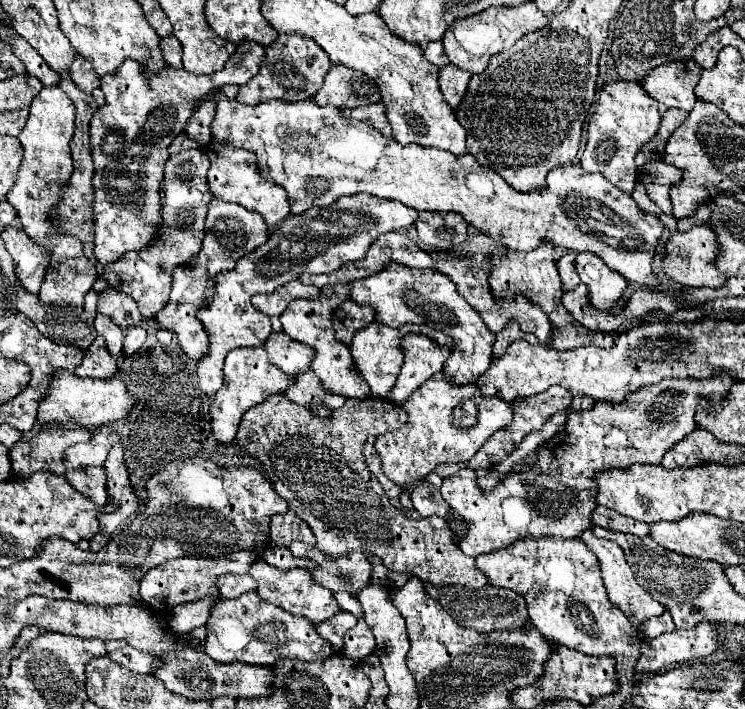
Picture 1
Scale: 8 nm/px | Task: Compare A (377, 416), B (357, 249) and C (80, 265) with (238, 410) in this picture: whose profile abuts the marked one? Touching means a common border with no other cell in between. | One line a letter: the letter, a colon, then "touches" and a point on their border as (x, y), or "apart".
A: touches (250, 408)
B: touches (224, 360)
C: apart

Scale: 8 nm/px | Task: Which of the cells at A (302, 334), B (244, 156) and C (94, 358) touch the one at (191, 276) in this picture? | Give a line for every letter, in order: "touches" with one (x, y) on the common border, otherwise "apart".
A: apart
B: touches (246, 209)
C: apart

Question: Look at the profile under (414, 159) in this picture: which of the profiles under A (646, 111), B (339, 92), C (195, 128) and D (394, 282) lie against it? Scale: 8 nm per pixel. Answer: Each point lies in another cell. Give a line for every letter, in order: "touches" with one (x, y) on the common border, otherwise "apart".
A: touches (604, 177)
B: touches (325, 105)
C: touches (213, 117)
D: apart

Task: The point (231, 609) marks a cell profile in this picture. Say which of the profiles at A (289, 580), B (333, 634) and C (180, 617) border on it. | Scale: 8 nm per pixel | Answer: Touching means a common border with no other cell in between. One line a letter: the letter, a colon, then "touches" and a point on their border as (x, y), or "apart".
A: touches (285, 609)
B: touches (325, 639)
C: touches (211, 610)

